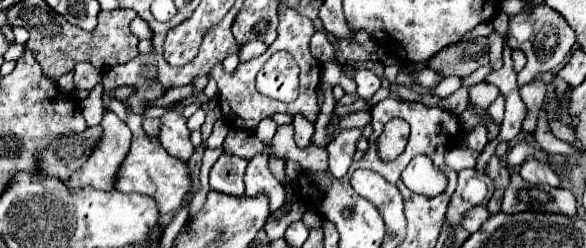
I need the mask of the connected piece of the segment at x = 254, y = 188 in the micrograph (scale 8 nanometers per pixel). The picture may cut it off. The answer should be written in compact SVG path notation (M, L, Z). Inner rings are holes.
M265 153L256 154L248 160L248 168L244 174L246 194L256 196L260 192L270 196L270 210L276 212L284 204L286 189L270 172L269 156Z

